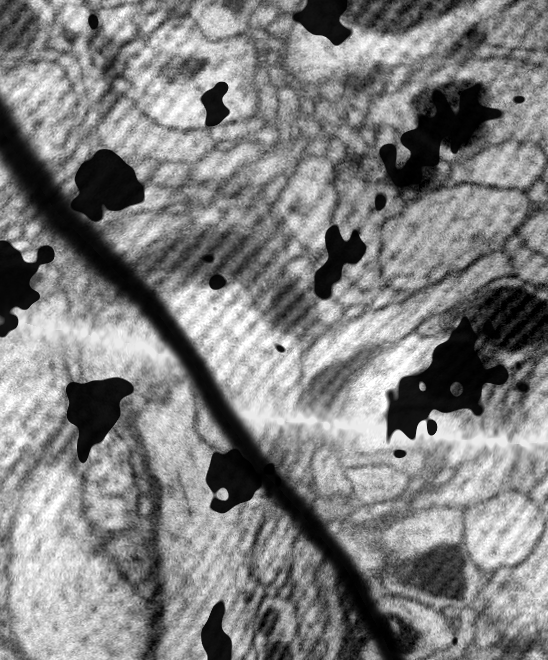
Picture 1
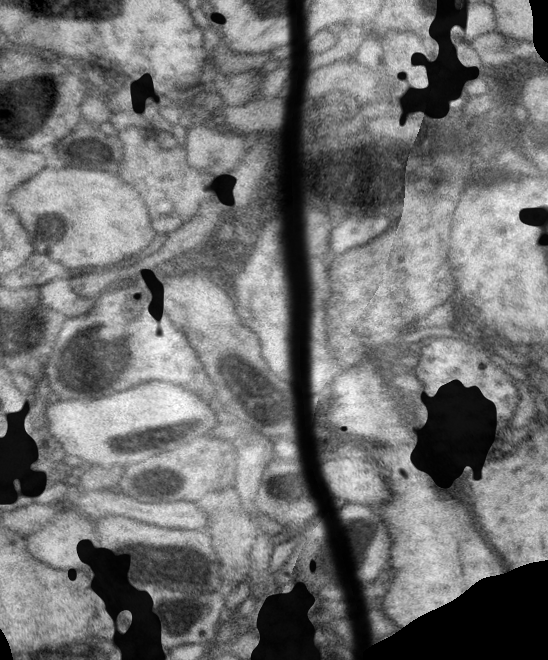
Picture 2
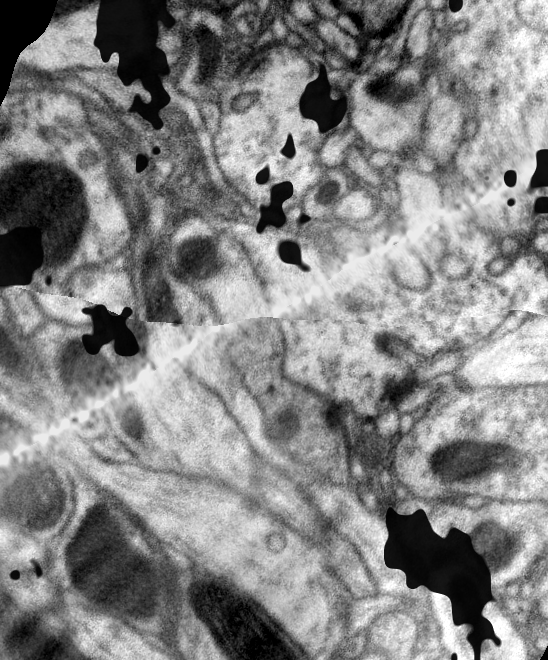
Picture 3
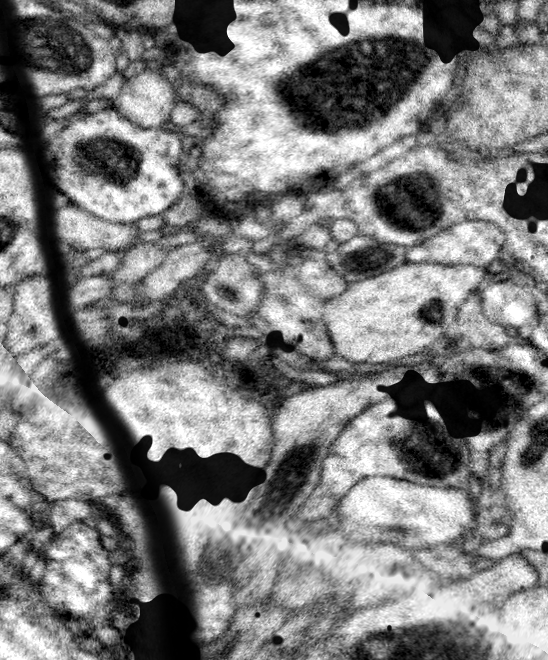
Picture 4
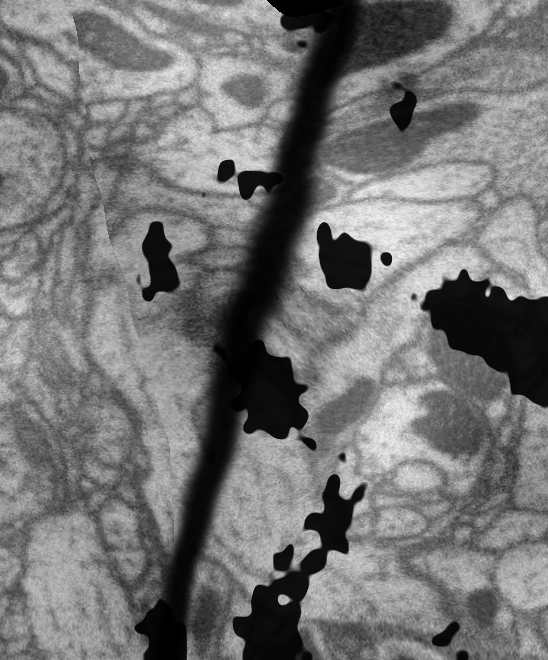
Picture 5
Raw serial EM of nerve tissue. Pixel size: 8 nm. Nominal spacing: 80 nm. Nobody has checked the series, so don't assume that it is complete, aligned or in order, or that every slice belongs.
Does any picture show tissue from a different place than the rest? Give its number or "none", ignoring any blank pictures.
3

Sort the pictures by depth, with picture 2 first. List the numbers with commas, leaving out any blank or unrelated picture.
2, 4, 1, 5

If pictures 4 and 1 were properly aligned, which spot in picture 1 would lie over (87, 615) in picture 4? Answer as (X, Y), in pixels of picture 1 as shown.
(123, 550)

